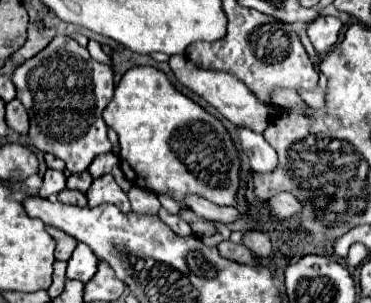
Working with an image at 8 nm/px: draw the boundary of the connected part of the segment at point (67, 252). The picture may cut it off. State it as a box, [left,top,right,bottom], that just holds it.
[47,227,77,261]

